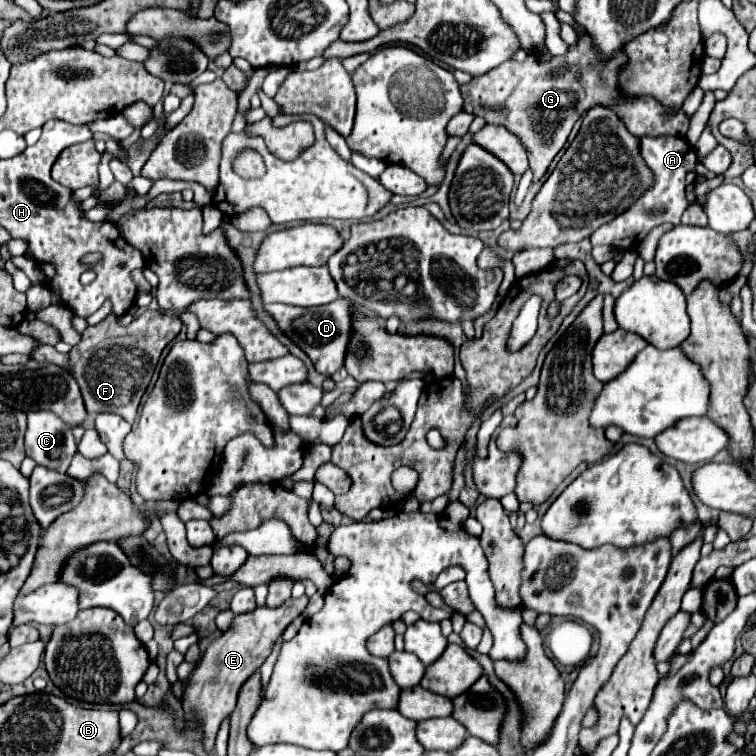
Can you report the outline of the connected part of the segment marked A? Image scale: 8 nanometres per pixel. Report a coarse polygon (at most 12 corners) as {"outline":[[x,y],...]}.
{"outline":[[642,136],[656,184],[600,226],[592,246],[636,250],[660,224],[678,226],[694,196],[694,148]]}

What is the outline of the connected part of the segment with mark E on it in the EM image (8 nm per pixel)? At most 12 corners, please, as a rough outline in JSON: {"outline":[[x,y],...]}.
{"outline":[[308,596],[234,618],[208,646],[182,702],[214,746],[246,678]]}

